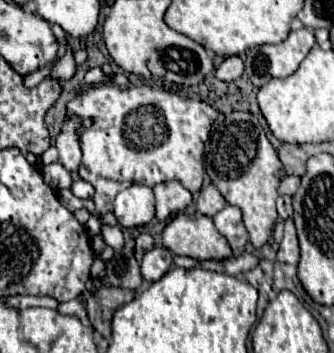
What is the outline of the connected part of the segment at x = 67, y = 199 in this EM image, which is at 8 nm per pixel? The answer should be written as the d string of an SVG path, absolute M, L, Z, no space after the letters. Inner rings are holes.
M62 189L62 191L60 191L60 203L62 203L66 209L70 209L70 211L88 209L92 215L96 215L96 217L100 219L100 215L98 215L96 209L94 209L94 203L92 203L92 201L86 201L86 199L76 199L70 189Z

